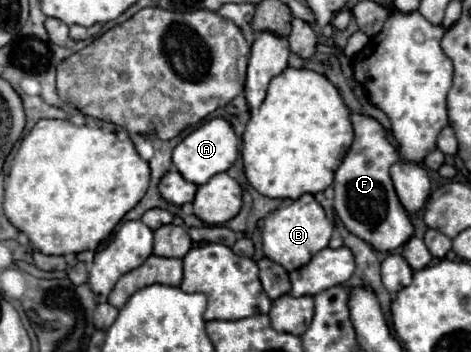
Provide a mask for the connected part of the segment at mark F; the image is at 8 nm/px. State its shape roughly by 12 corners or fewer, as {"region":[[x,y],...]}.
{"region":[[371,116],[335,172],[345,228],[391,252],[413,236],[389,168],[399,152]]}

